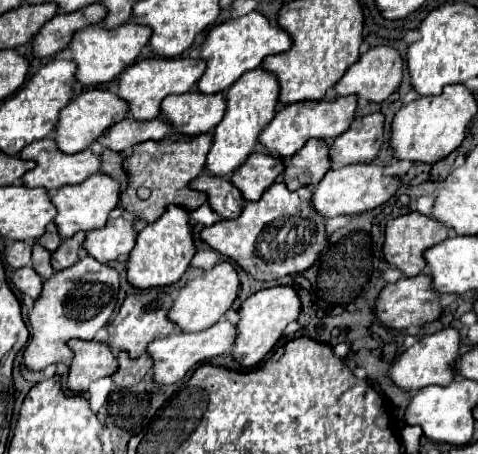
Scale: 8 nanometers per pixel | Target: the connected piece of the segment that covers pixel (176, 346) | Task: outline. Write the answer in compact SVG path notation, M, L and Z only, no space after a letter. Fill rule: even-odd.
M227 318L219 320L207 330L201 332L177 332L173 336L157 338L153 344L149 344L149 354L153 356L153 378L157 384L173 384L177 380L183 380L189 370L195 370L203 362L217 358L221 354L229 354L233 350L233 340L237 338L237 324L229 322Z

